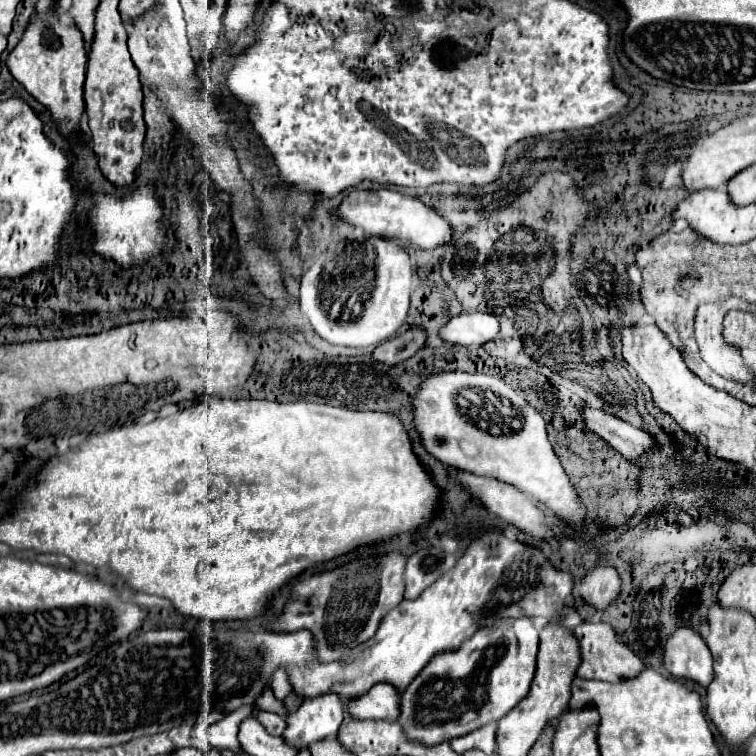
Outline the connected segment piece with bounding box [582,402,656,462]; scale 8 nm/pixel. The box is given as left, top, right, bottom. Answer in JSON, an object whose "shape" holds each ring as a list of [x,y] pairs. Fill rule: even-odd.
{"shape":[[[582,402],[582,418],[590,432],[606,440],[612,448],[616,448],[630,462],[636,462],[640,456],[646,456],[656,446],[654,440],[644,430],[634,428],[622,418],[612,416],[604,410],[592,408],[586,402]]]}

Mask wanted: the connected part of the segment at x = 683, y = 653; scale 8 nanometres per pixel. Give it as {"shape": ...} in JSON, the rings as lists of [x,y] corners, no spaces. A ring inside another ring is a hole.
{"shape":[[[678,628],[664,642],[664,666],[676,678],[694,680],[702,686],[714,678],[712,656],[706,642],[692,628]]]}

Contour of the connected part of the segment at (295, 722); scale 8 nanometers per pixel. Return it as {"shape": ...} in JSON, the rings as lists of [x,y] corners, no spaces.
{"shape":[[[332,692],[306,698],[302,706],[286,718],[288,728],[284,740],[302,750],[322,738],[336,736],[343,722],[343,710],[342,698]]]}

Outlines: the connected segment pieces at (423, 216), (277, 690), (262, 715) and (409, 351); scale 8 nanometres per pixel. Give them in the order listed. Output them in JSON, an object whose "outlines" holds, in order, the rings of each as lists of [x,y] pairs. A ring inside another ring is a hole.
{"outlines":[[[[354,190],[336,208],[334,214],[352,226],[364,228],[366,234],[386,236],[392,240],[410,240],[416,248],[436,248],[452,240],[452,228],[448,220],[440,218],[430,206],[422,204],[418,198],[404,196],[394,190]]],[[[276,668],[272,674],[272,692],[278,700],[284,700],[292,692],[292,684],[288,682],[288,674],[284,668]]],[[[258,712],[256,720],[266,728],[268,734],[272,736],[282,736],[284,728],[286,728],[286,720],[278,714],[268,714],[268,712]]],[[[408,330],[406,334],[388,340],[386,344],[380,344],[372,350],[372,358],[380,364],[386,366],[396,366],[404,360],[408,360],[410,356],[414,356],[422,346],[424,346],[424,334],[420,330]]]]}

